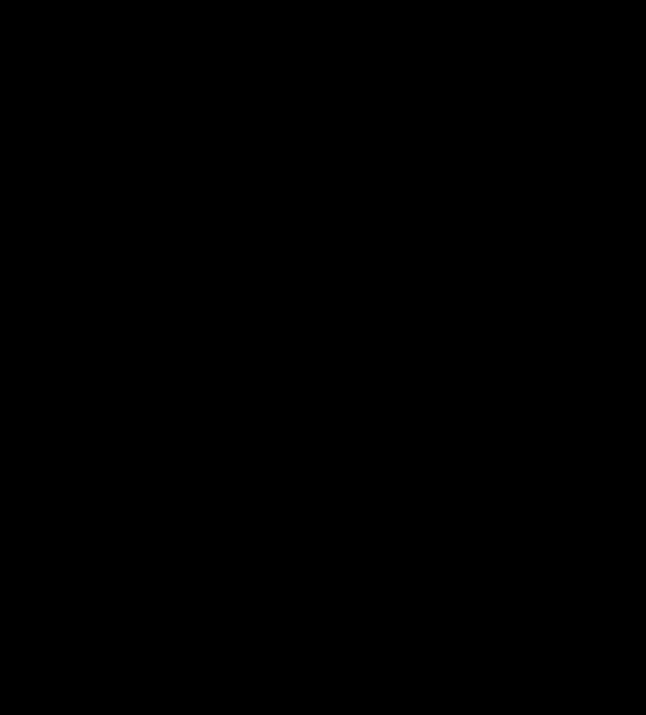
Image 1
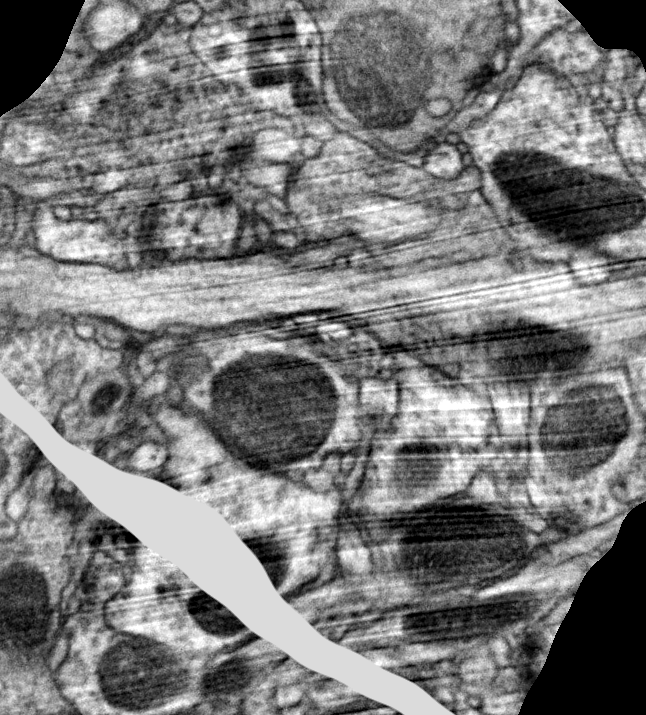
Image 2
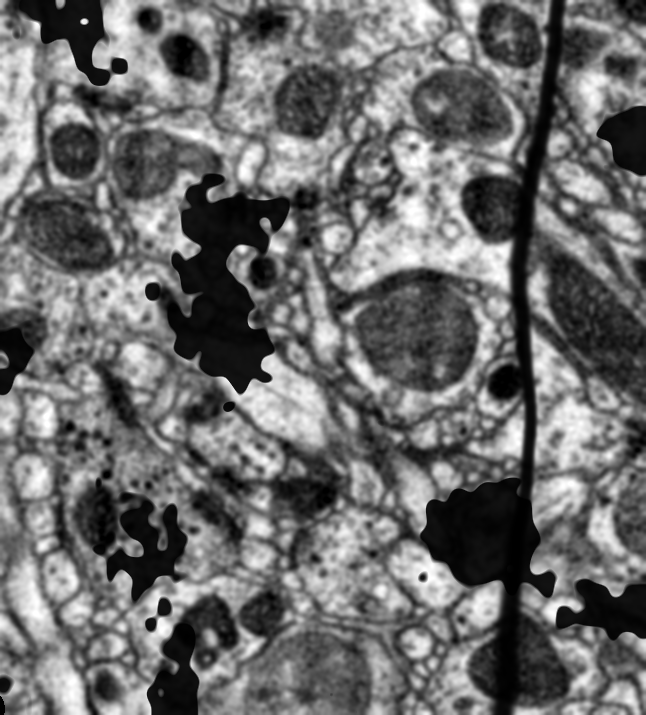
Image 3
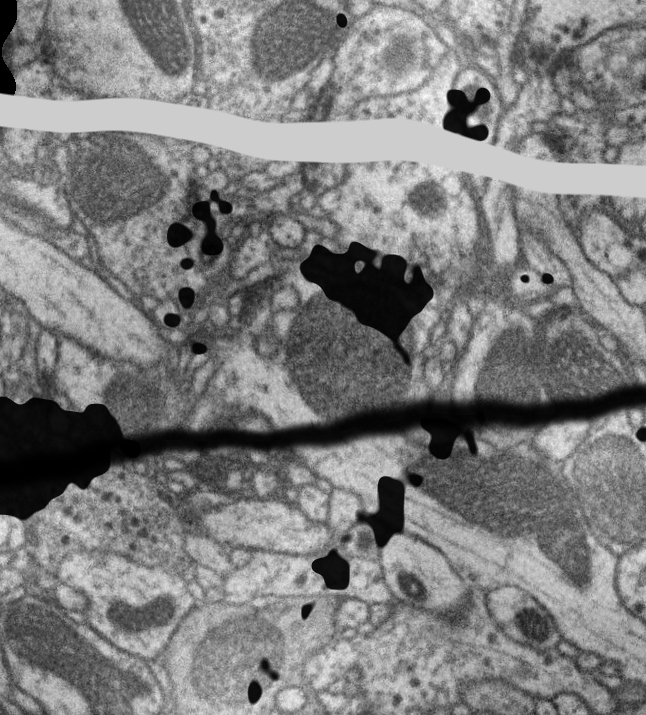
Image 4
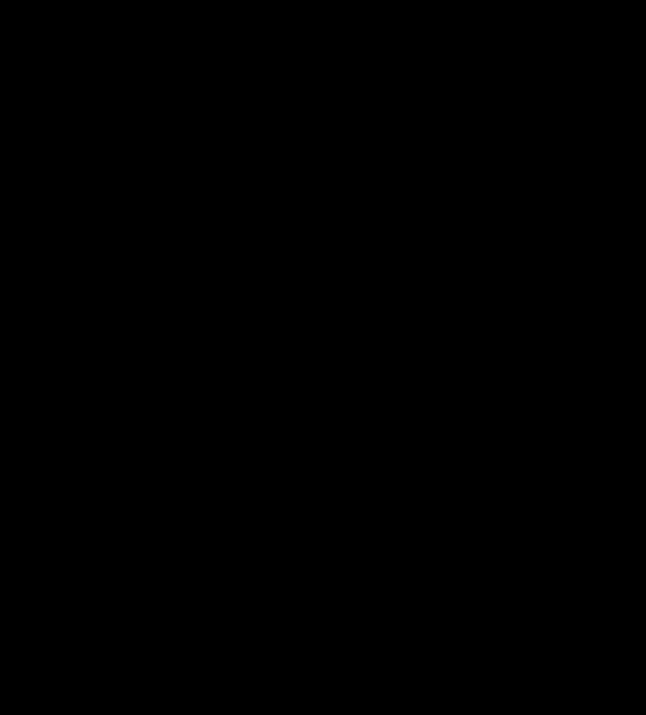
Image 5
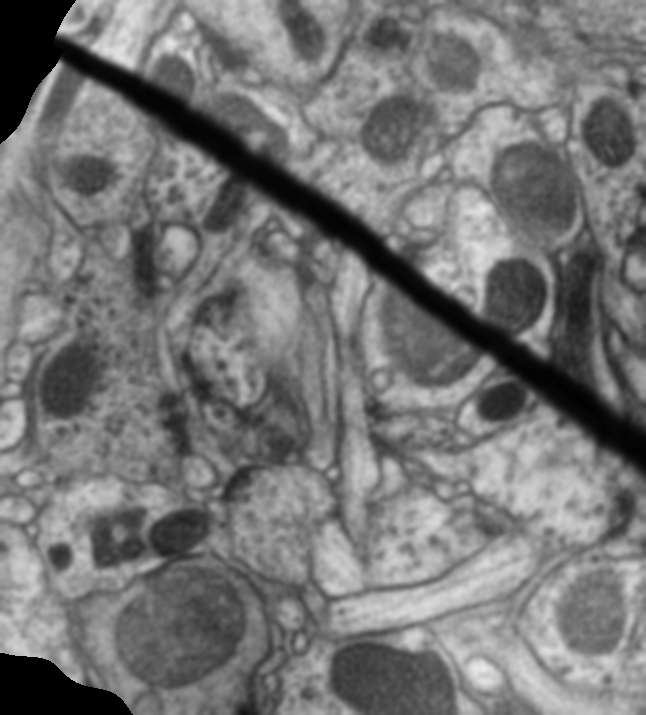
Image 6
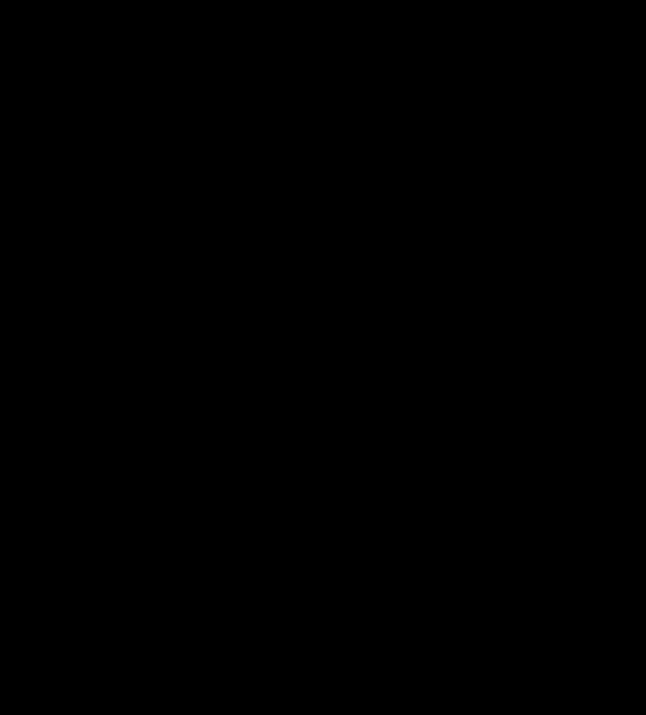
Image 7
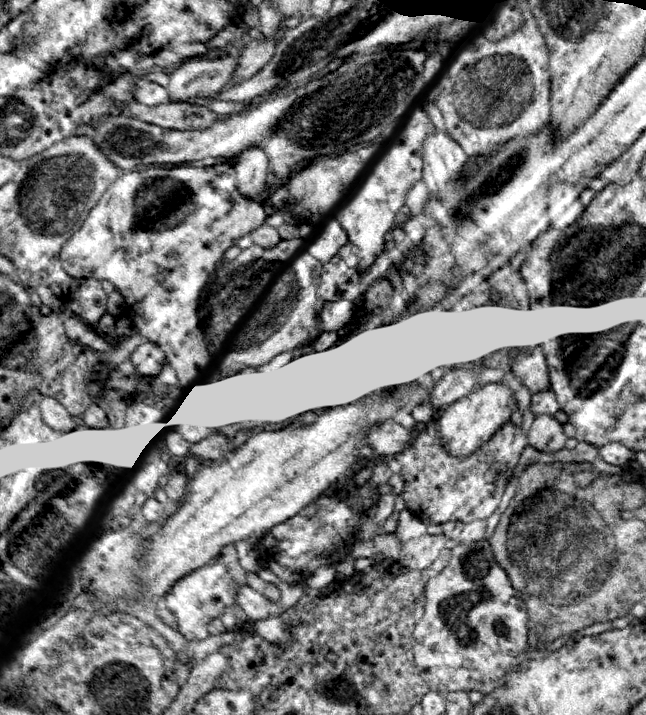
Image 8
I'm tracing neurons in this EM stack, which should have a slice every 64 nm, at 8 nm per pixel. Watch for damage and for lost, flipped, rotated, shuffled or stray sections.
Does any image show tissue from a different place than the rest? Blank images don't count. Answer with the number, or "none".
none

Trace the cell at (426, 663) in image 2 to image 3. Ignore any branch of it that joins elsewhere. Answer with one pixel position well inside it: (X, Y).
(627, 227)

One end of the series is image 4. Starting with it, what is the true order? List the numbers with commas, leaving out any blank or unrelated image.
4, 2, 8, 3, 6

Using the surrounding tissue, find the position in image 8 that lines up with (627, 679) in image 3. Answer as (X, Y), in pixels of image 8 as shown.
(644, 160)

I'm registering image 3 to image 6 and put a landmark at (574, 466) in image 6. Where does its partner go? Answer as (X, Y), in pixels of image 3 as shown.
(572, 413)

